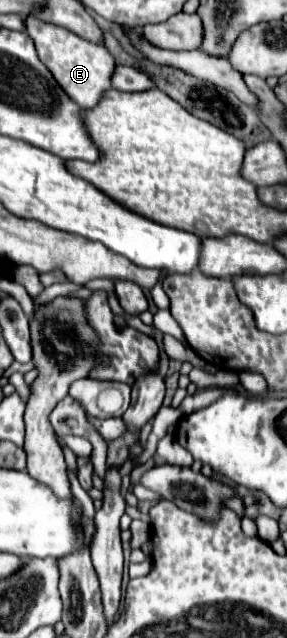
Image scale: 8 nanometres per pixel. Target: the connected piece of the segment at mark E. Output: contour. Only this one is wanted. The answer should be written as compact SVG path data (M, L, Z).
M25 18L25 26L27 26L27 34L33 38L33 42L37 46L37 54L39 54L41 62L45 62L45 66L49 66L49 70L57 78L59 86L81 108L97 106L103 92L111 90L111 78L113 78L113 72L117 66L111 50L103 44L83 40L65 28L59 28L59 26L47 24L47 22L37 22L37 18Z

